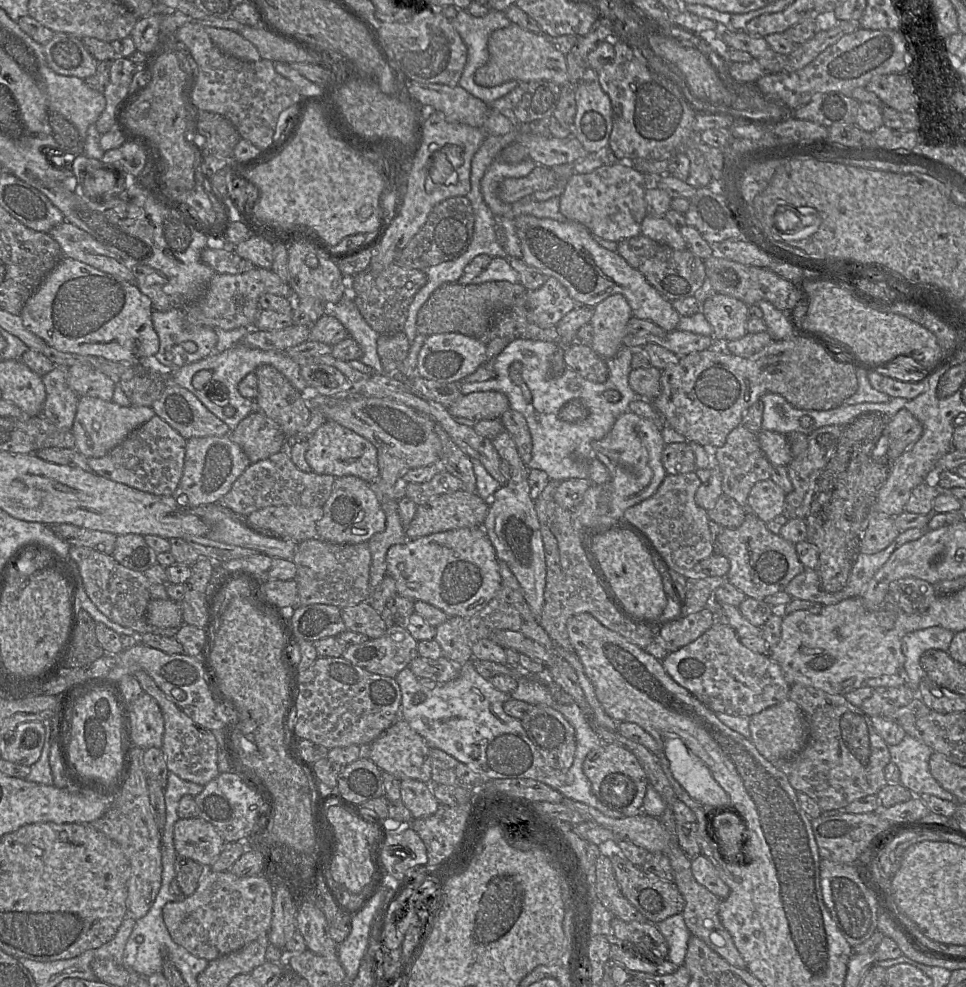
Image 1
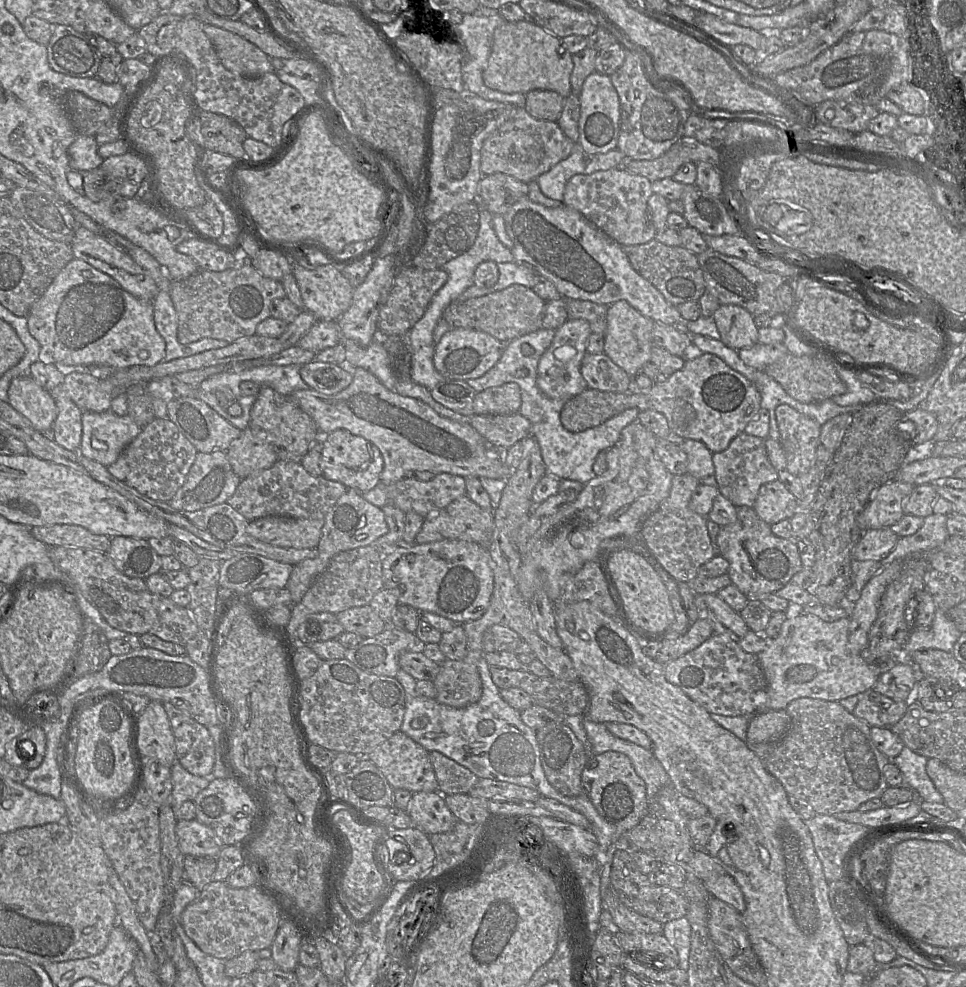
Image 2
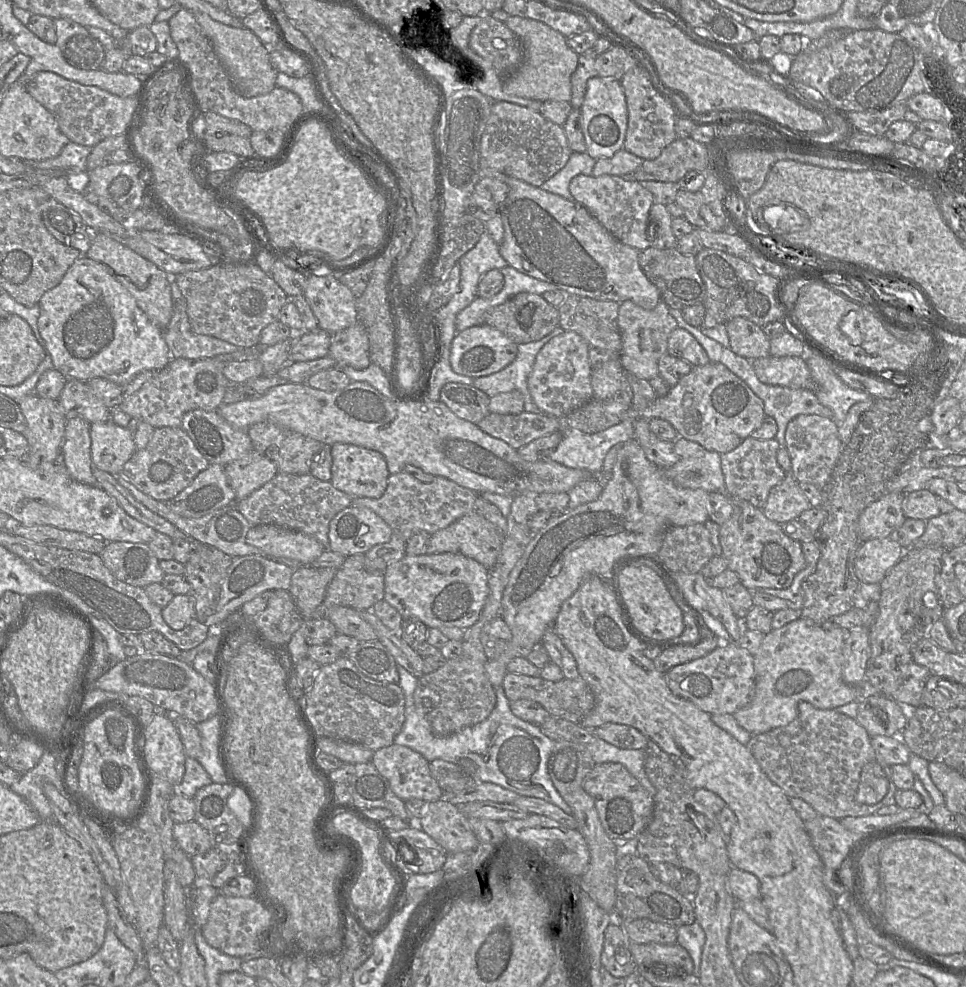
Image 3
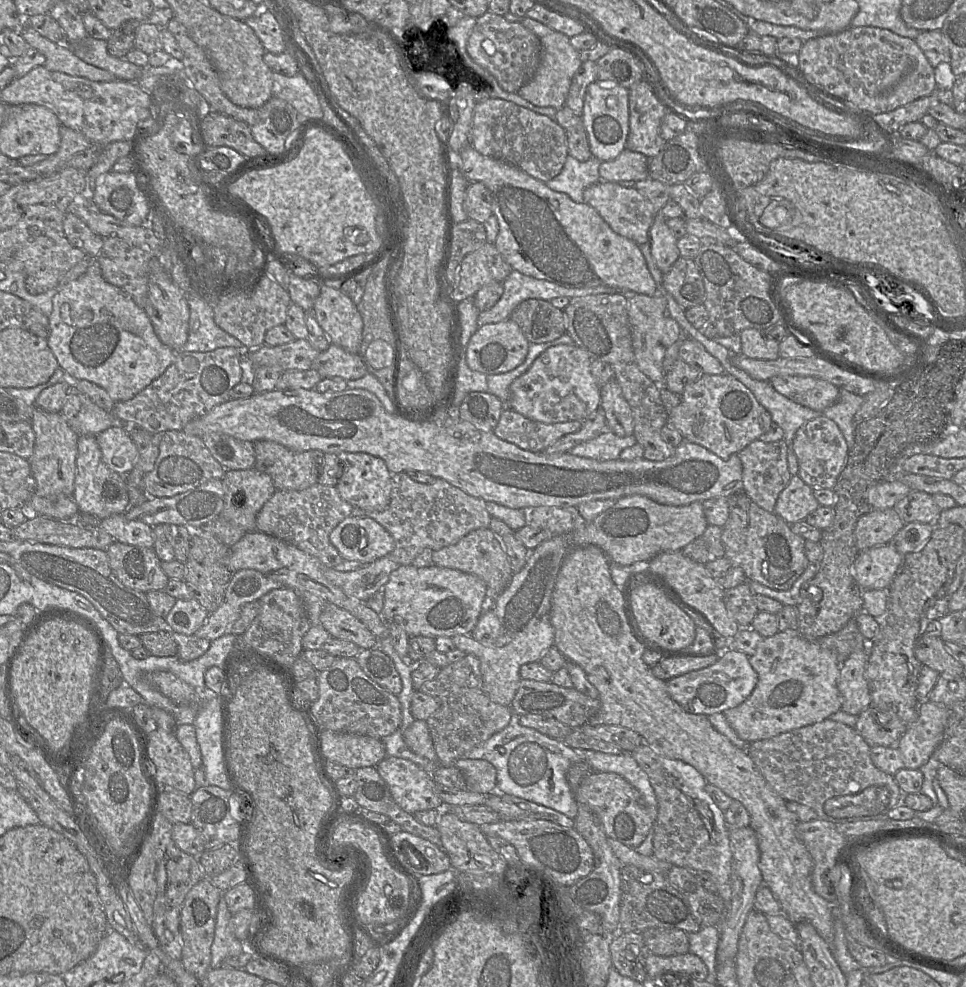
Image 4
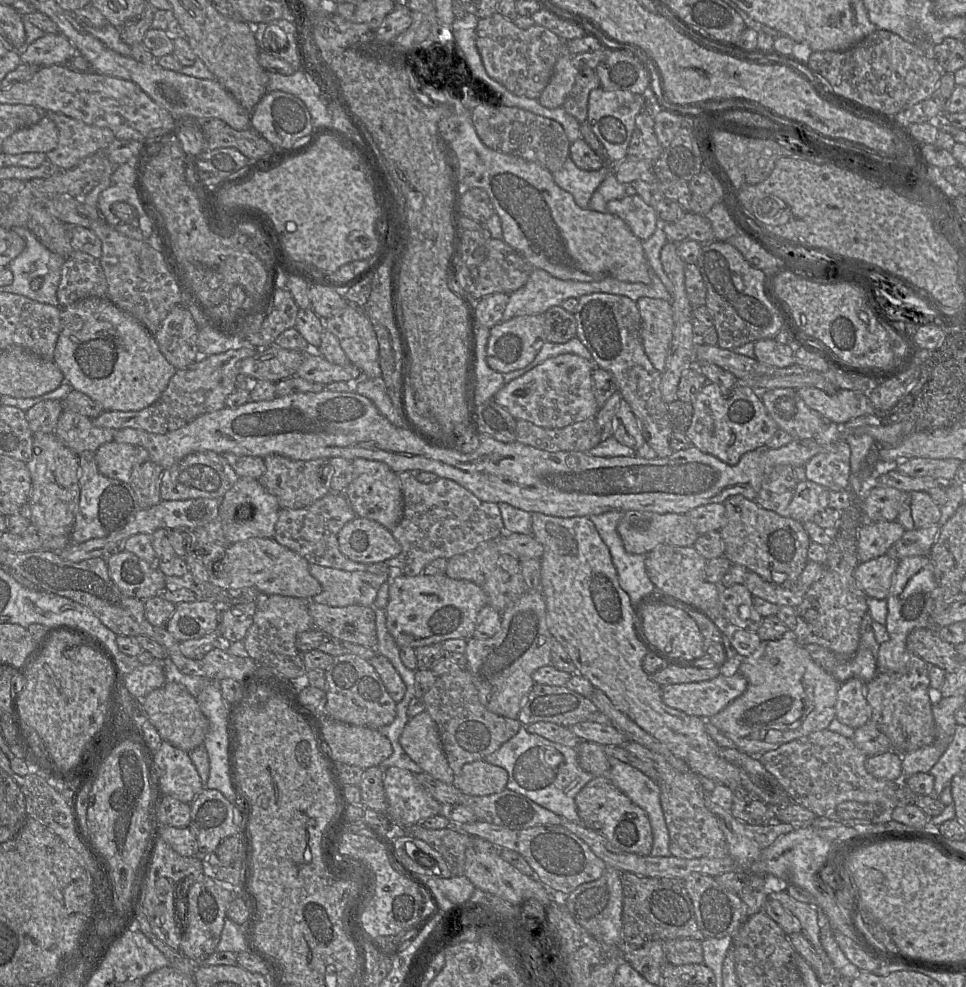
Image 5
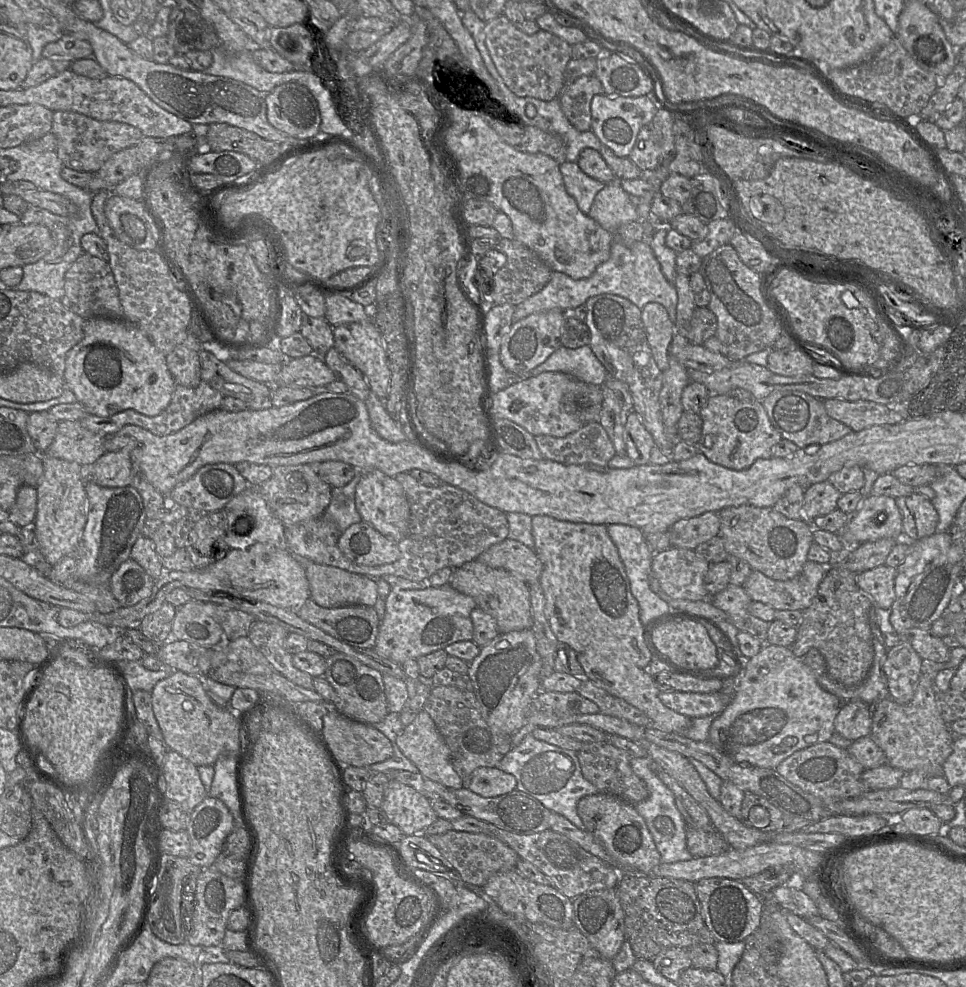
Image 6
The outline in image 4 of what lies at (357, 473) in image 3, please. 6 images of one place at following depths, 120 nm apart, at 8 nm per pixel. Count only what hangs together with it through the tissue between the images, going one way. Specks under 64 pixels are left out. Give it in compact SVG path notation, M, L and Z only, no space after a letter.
M340 452L337 457L343 471L335 488L342 499L353 507L374 511L385 510L391 500L392 474L384 460L363 452Z

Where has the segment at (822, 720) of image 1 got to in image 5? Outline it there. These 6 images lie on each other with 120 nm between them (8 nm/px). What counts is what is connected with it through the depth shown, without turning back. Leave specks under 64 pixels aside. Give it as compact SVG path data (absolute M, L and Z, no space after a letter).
M829 729L782 744L759 756L765 769L779 781L794 803L804 806L817 815L846 826L882 824L892 820L893 810L897 807L896 790L898 783L872 776L866 770L866 754L858 749L853 740Z

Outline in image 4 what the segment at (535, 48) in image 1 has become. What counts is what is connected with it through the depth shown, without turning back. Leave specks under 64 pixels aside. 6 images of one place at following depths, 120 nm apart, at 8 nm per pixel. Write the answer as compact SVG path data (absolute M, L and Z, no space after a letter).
M527 16L522 17L520 23L540 39L541 60L534 76L518 90L517 94L533 105L559 109L565 105L572 78L581 66L580 53L572 46L570 37L564 33Z

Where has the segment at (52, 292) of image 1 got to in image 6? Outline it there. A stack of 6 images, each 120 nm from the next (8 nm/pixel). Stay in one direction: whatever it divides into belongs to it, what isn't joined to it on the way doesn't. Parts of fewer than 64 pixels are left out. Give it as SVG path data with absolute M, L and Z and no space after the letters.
M93 317L84 319L84 336L66 355L65 387L75 394L89 415L109 417L132 409L146 416L157 416L169 405L176 384L170 373L166 355L160 352L147 335L125 319Z

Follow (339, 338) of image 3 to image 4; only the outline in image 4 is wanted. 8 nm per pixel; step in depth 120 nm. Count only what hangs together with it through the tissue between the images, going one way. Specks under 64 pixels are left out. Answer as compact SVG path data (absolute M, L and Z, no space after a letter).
M332 343L319 353L311 368L322 378L341 377L346 381L359 379L368 372L368 367L359 354L350 353Z

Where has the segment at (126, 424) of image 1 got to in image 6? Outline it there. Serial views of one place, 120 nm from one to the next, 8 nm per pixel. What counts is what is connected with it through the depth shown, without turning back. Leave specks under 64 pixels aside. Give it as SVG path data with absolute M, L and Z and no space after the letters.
M122 449L116 452L105 452L91 467L86 469L87 479L102 487L130 486L132 483L130 452Z

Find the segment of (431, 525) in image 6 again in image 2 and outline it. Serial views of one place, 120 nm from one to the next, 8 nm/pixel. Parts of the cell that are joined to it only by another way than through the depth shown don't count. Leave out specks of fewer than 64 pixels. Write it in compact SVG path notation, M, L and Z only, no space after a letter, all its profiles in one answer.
M440 473L428 482L419 481L412 477L405 477L389 485L380 482L372 490L361 494L365 500L379 508L385 505L393 505L404 513L413 511L426 518L444 509L459 497L466 495L466 483L462 476Z

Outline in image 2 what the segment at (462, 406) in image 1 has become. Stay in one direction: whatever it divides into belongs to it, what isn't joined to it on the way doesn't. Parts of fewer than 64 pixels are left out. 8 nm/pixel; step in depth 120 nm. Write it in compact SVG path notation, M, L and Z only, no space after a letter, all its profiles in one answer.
M506 383L477 392L473 399L474 415L511 415L519 412L521 390L516 383Z

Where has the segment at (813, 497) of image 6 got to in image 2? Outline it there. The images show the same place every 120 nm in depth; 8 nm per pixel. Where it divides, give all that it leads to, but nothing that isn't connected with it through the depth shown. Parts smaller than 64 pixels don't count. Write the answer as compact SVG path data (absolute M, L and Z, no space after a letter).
M777 479L760 487L753 508L762 520L773 525L791 519L799 511L799 500Z

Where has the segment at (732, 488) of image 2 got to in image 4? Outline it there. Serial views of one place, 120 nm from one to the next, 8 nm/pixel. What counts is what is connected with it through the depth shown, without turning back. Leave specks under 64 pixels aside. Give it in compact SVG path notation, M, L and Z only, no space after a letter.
M757 439L737 453L742 463L743 491L768 512L774 512L779 494L792 477L788 469L787 453L788 447L783 439L775 442Z

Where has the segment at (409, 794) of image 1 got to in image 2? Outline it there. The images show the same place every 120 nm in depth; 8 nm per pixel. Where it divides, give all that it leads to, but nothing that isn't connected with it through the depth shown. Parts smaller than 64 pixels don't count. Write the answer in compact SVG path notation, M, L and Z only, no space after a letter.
M438 792L413 793L406 812L413 826L427 835L449 832L458 822Z

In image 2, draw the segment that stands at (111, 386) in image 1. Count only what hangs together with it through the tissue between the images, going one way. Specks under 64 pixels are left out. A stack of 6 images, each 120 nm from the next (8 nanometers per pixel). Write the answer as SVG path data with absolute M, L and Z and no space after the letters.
M72 372L65 375L61 385L65 393L82 412L107 412L112 398L101 389L101 379L87 372Z

